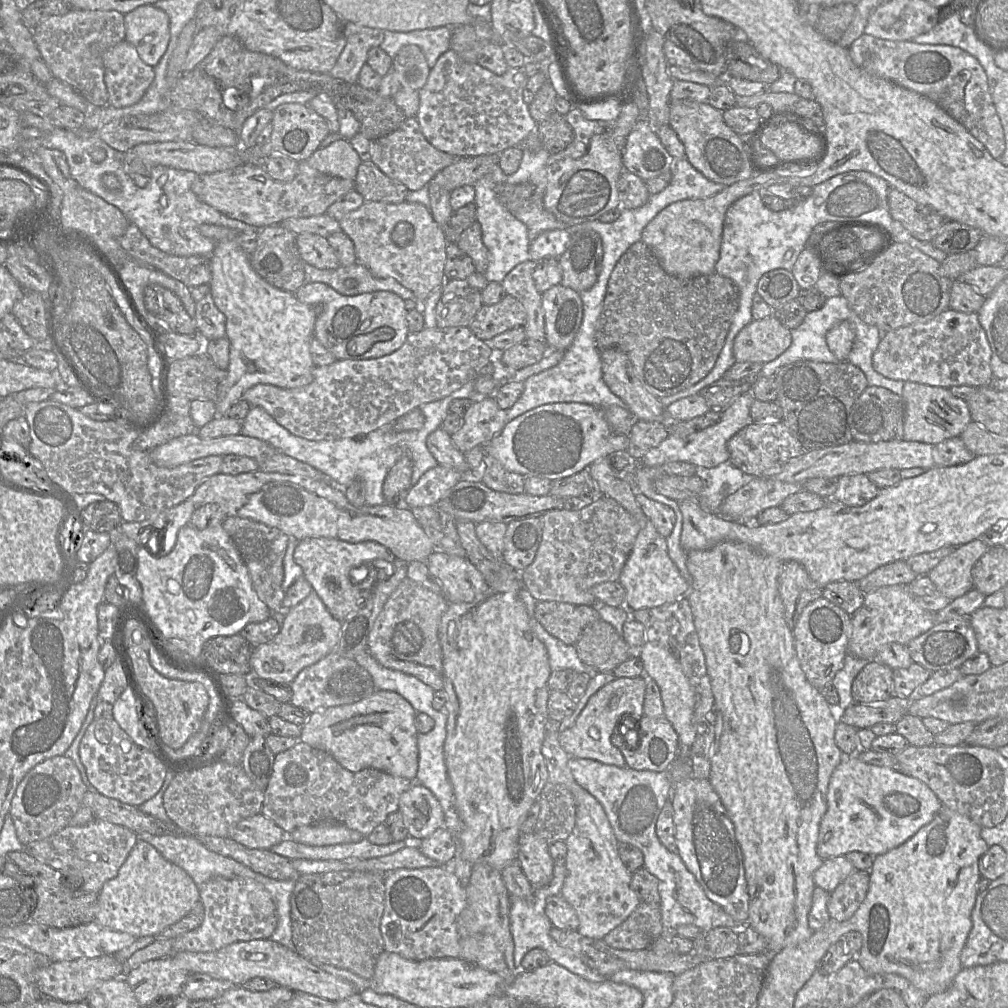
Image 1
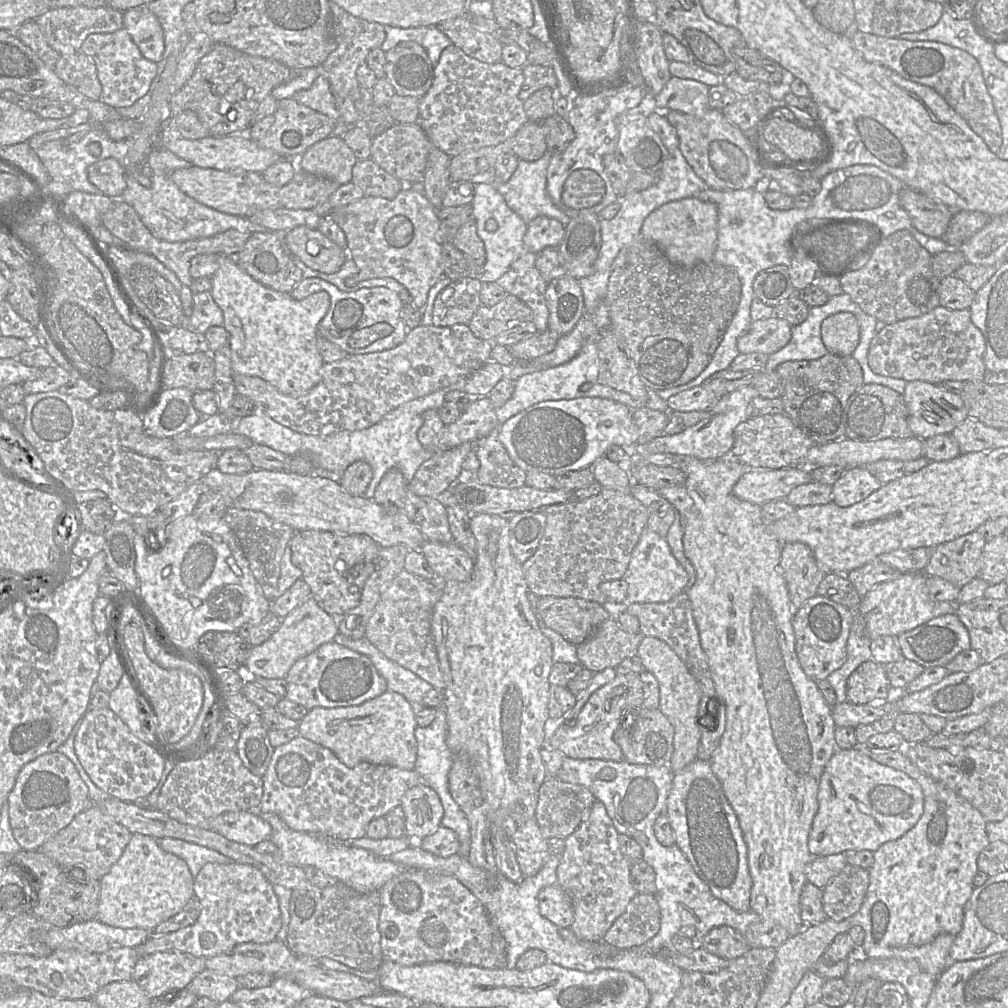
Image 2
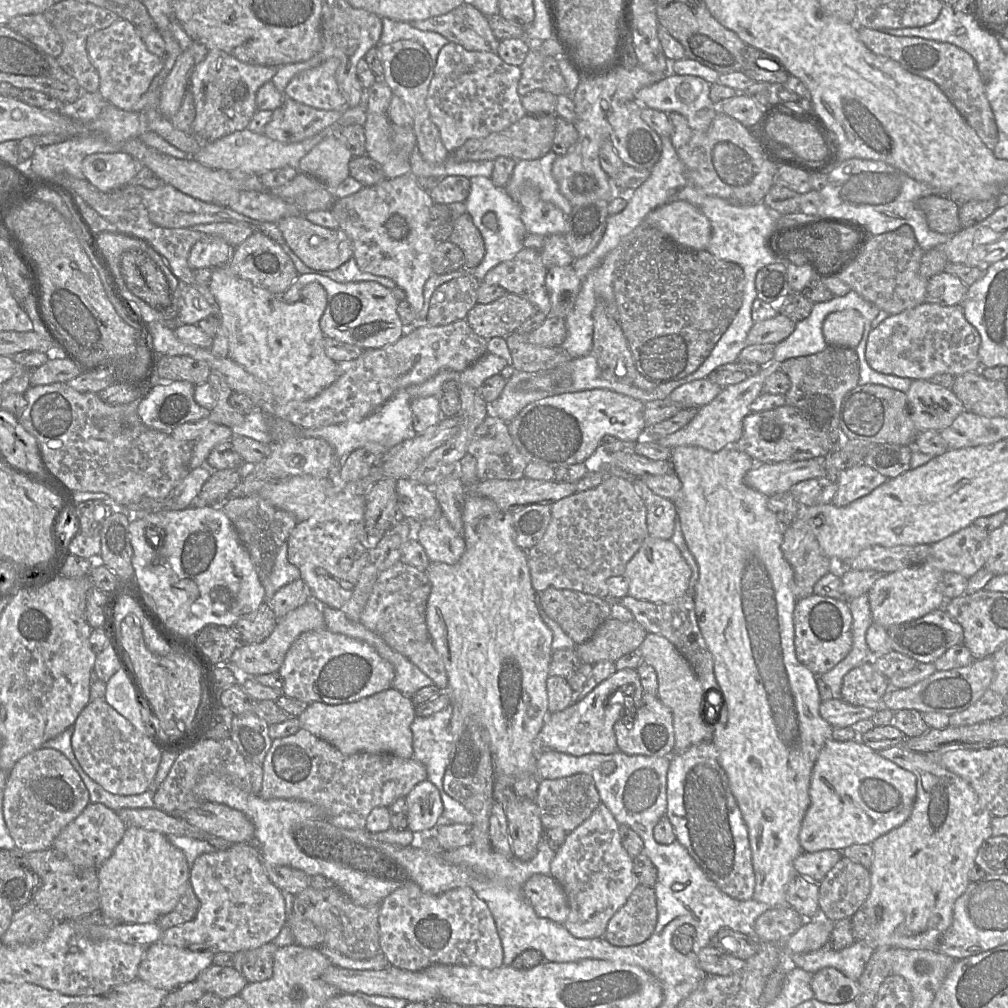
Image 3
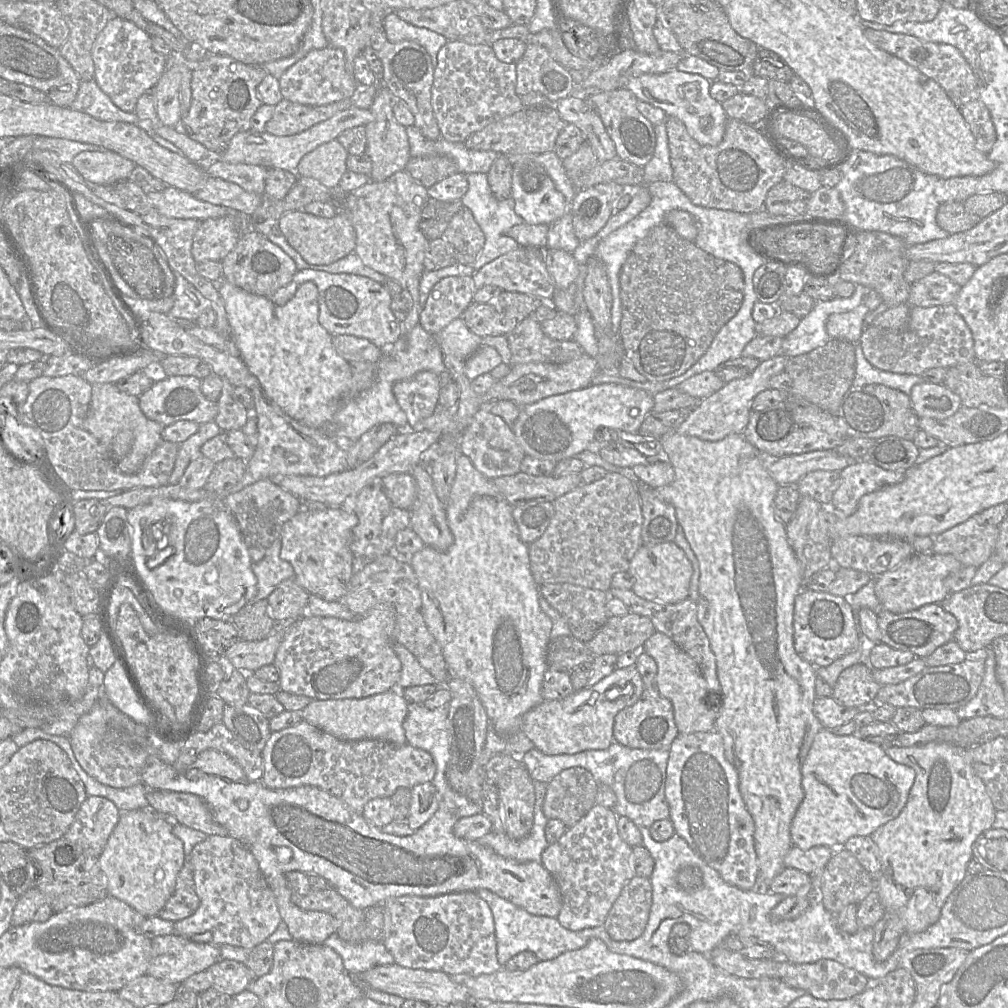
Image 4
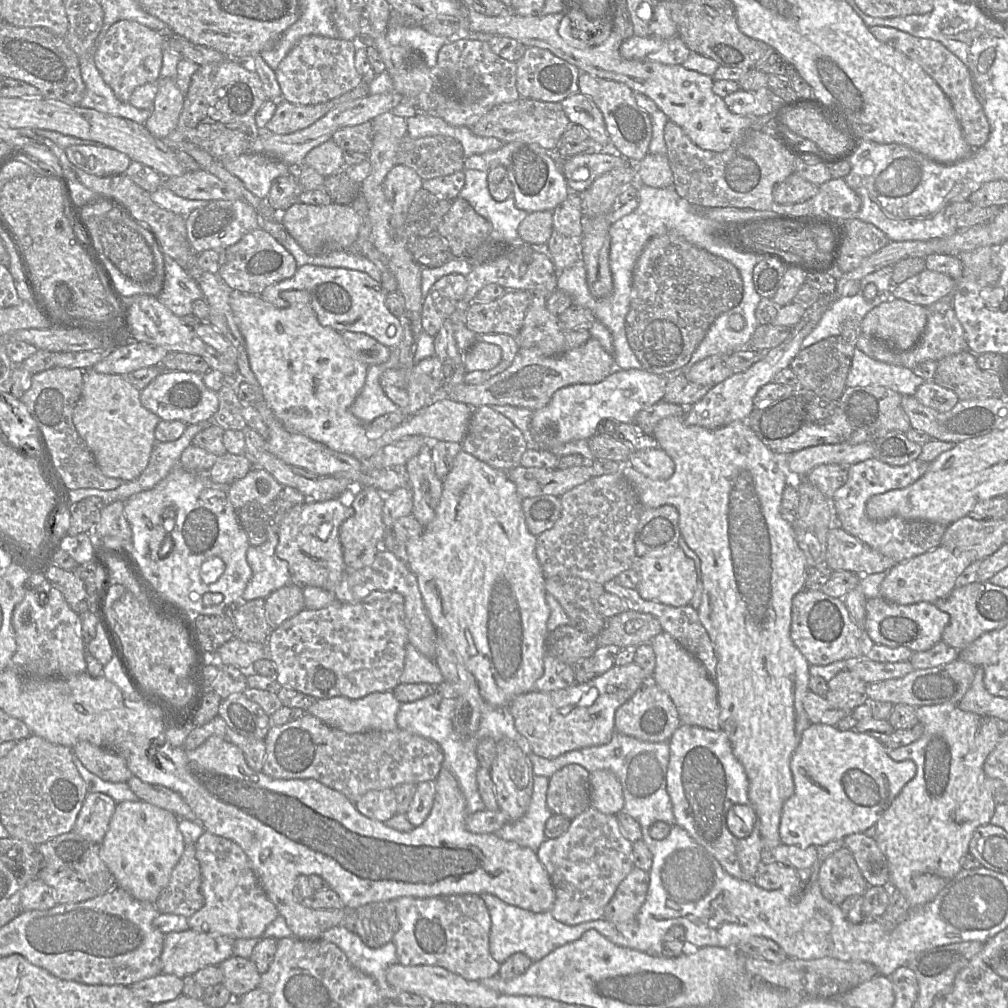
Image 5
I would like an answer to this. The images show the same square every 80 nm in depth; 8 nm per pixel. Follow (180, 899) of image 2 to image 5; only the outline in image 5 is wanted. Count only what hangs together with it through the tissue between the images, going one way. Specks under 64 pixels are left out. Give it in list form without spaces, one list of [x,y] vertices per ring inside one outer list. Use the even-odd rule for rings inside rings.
[[[143,800],[116,804],[99,854],[115,877],[118,887],[138,900],[156,902],[168,885],[172,870],[186,845],[178,823],[179,818],[174,813]]]

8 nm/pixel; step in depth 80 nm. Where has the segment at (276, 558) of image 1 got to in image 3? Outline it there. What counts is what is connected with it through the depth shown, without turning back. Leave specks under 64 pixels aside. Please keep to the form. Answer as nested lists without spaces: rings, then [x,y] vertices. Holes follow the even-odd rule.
[[[258,494],[230,500],[223,511],[232,522],[240,540],[250,554],[259,580],[265,580],[272,571],[281,545],[286,541],[297,524],[296,518],[289,512],[278,509]]]

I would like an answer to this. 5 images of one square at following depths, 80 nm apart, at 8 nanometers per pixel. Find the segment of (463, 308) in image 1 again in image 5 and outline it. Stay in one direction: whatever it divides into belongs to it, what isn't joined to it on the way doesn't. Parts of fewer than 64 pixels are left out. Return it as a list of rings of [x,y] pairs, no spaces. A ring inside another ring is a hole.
[[[448,274],[441,277],[430,288],[424,299],[421,313],[423,330],[435,336],[444,321],[458,309],[466,291],[466,277],[461,274]]]

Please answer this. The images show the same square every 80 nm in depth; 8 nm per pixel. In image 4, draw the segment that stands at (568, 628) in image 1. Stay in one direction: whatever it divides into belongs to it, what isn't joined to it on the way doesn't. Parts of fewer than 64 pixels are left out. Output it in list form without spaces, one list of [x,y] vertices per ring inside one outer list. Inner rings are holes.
[[[546,583],[540,594],[565,620],[571,635],[588,643],[610,615],[606,604],[610,594],[569,583]]]

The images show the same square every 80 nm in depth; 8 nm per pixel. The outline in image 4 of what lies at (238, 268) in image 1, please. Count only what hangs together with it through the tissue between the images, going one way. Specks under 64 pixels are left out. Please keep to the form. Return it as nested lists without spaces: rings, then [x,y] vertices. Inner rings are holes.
[[[223,279],[217,283],[217,289],[224,301],[238,356],[257,378],[265,394],[286,415],[303,425],[315,429],[331,425],[333,416],[346,405],[352,371],[351,364],[335,351],[332,335],[319,323],[318,289],[315,283],[302,284],[284,306],[278,306],[268,297],[249,293]]]

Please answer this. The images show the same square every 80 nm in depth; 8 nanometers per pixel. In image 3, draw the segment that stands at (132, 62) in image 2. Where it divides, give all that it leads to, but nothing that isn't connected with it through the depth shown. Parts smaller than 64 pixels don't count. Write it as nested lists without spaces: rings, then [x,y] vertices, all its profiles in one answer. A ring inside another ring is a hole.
[[[121,18],[90,35],[86,50],[99,75],[100,94],[108,103],[127,112],[133,111],[134,105],[148,91],[153,79],[163,68],[163,59],[147,49],[137,28]]]

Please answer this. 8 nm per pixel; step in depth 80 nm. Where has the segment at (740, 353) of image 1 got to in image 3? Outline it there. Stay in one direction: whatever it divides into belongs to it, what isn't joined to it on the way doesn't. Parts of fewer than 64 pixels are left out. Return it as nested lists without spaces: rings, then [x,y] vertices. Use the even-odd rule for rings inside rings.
[[[777,314],[775,317],[753,323],[747,336],[747,346],[755,344],[778,344],[792,334],[796,322]]]

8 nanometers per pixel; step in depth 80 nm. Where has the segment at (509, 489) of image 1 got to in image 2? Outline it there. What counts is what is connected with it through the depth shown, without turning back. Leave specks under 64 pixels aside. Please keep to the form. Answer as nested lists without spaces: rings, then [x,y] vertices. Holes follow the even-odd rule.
[[[499,428],[472,444],[480,461],[476,472],[478,482],[499,488],[518,488],[525,485],[526,472],[518,467],[500,442]]]

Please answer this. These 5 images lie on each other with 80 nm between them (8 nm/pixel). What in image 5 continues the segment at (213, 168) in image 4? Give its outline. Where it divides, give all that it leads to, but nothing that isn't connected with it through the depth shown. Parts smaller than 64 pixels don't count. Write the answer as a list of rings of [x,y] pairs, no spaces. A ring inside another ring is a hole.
[[[245,153],[222,164],[229,173],[239,178],[251,193],[262,200],[267,200],[273,181],[278,177],[288,175],[290,167],[283,161],[257,153]]]

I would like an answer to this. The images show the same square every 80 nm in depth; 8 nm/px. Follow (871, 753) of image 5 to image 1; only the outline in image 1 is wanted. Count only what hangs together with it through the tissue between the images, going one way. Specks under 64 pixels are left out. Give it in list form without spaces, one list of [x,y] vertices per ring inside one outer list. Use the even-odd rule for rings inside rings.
[[[856,755],[843,756],[832,773],[827,811],[819,827],[817,854],[825,860],[859,851],[877,856],[898,847],[928,824],[942,806],[921,780],[889,767],[867,764]]]

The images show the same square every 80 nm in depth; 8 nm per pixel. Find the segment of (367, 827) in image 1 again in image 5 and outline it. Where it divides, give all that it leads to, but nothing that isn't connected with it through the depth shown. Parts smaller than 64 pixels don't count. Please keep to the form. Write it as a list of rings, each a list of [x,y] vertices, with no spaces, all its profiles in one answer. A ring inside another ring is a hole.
[[[306,712],[295,721],[272,725],[265,744],[264,774],[274,779],[311,778],[342,793],[354,804],[370,790],[434,781],[444,760],[435,741],[415,733],[398,728],[349,734]]]

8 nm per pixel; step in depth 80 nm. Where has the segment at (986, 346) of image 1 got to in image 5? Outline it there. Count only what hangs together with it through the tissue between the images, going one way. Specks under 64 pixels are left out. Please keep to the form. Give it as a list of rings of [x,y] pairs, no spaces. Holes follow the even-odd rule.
[[[947,296],[940,301],[927,306],[926,310],[926,327],[917,343],[910,349],[905,351],[898,350],[877,338],[866,336],[862,334],[862,332],[860,332],[860,335],[856,340],[856,347],[872,359],[891,365],[906,367],[908,369],[912,369],[918,363],[927,360],[939,361],[944,357],[968,350],[965,331],[953,308],[952,296]]]

